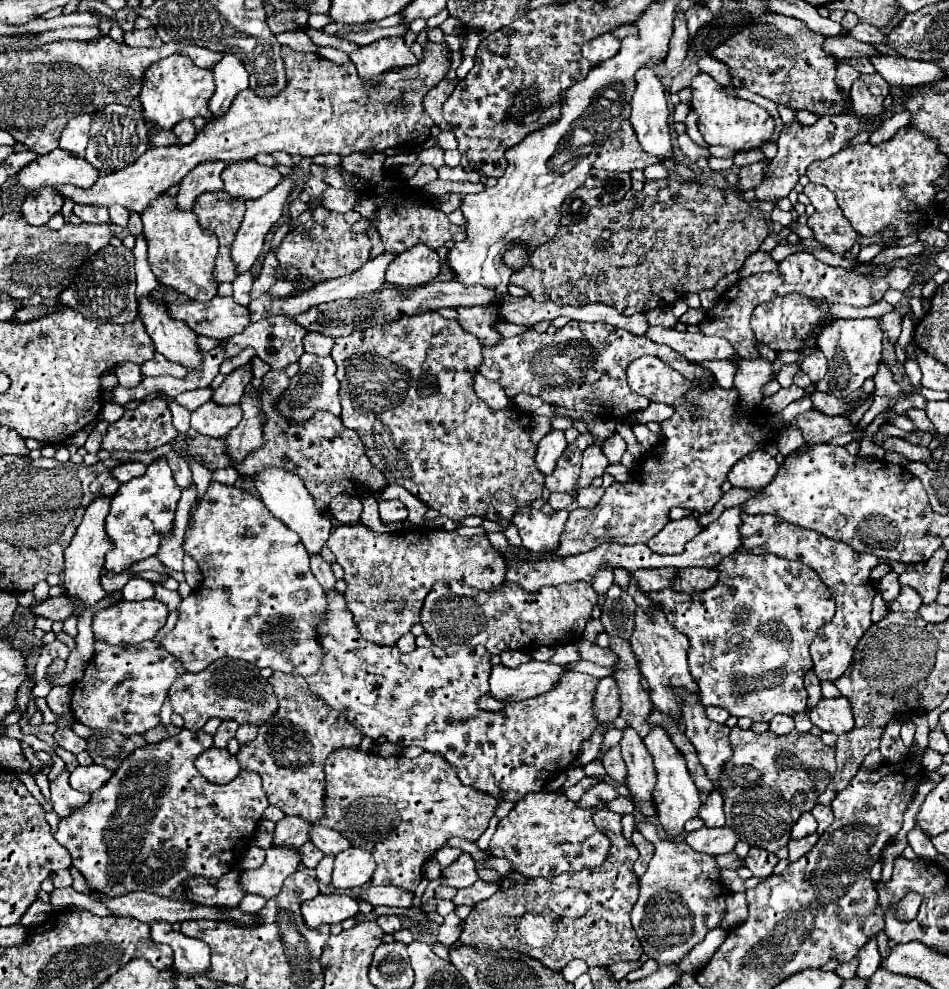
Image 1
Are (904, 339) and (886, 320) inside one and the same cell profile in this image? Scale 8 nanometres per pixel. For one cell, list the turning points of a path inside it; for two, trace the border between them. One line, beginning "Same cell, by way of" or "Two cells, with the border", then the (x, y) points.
Two cells, with the border (898, 344), (898, 340), (902, 332), (902, 323), (904, 315)

